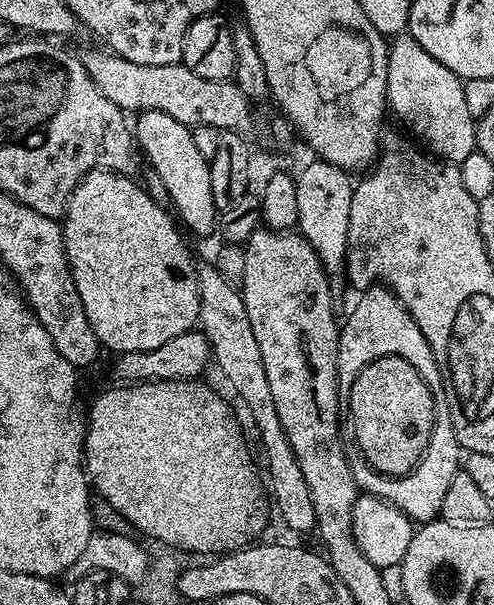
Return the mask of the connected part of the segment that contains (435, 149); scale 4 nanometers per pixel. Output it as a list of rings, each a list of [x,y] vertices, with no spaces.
[[[407,33],[396,35],[389,44],[387,69],[388,102],[391,112],[395,112],[416,135],[433,156],[445,159],[451,164],[460,164],[468,155],[475,152],[475,118],[468,111],[464,98],[463,80],[450,71],[445,64],[438,62],[425,51],[420,43]]]

